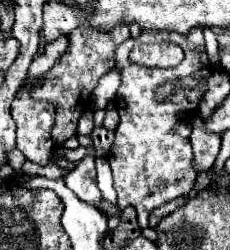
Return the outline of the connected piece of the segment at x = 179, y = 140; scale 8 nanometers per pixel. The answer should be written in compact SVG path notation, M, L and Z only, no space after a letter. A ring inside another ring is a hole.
M192 28L188 34L178 34L178 46L184 50L184 60L174 68L144 68L140 64L130 62L130 52L134 44L136 40L130 38L116 50L116 68L122 70L122 84L116 94L120 124L116 128L116 140L108 154L108 162L114 176L114 188L118 192L118 206L122 210L126 206L134 206L138 210L140 228L146 228L148 214L154 208L178 196L190 194L194 186L196 172L192 168L190 140L178 136L176 132L172 132L172 128L184 116L192 116L202 98L200 90L178 90L178 96L174 96L172 92L168 98L158 102L156 90L164 82L176 82L184 76L208 78L210 64L208 54L204 50L202 28Z

